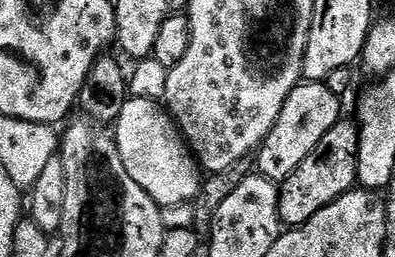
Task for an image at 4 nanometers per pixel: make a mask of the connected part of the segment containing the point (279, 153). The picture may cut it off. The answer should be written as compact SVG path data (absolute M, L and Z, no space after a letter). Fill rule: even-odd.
M301 81L299 86L292 89L290 96L286 96L286 104L282 104L282 112L278 112L278 120L274 120L274 128L270 128L266 140L254 155L258 173L271 182L285 182L296 171L298 164L302 164L302 160L318 148L322 136L326 136L326 132L341 121L340 104L342 98L330 92L325 83Z

